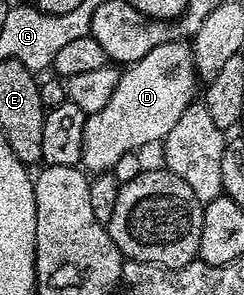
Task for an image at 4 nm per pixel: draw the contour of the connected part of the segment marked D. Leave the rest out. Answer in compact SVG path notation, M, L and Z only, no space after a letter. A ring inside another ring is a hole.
M182 40L152 48L148 56L129 63L119 73L112 100L100 112L87 117L81 165L94 176L110 172L125 153L141 151L141 146L153 142L161 143L172 132L176 120L180 120L184 108L195 101L198 82L200 75L194 67L193 49Z

